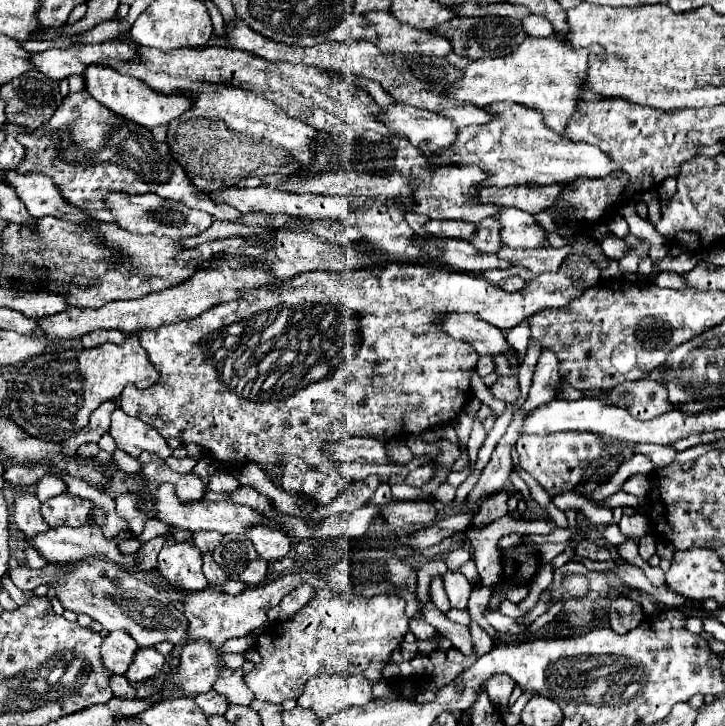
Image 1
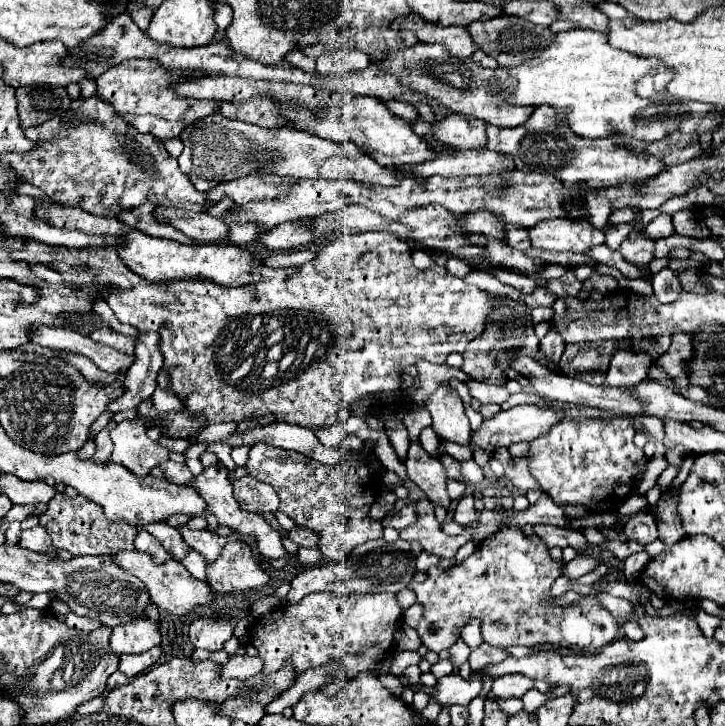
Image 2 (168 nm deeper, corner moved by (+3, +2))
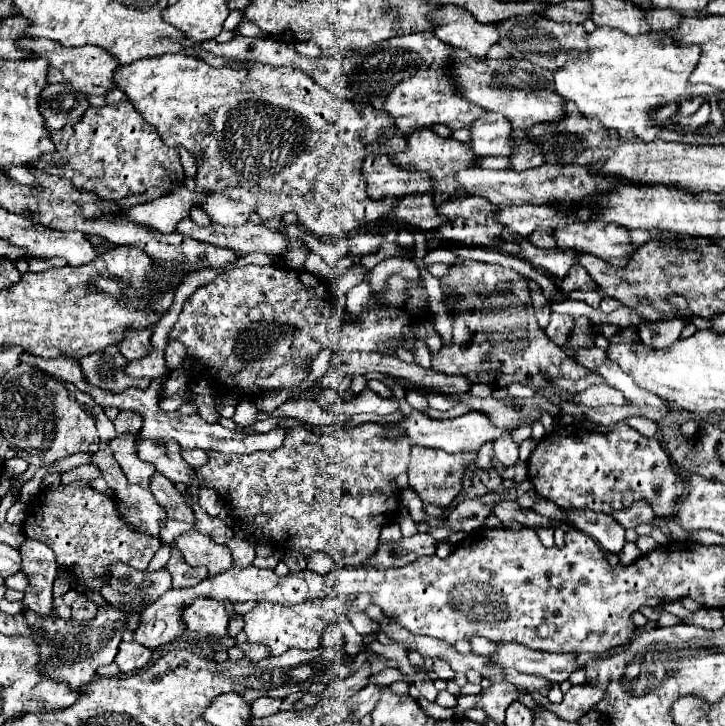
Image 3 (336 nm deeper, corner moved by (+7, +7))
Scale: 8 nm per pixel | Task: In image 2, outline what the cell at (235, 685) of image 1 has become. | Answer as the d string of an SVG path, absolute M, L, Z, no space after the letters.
M234 654L234 656L230 656L230 660L222 666L220 678L222 678L222 680L234 678L234 680L238 680L238 682L246 682L248 678L260 674L260 670L262 670L262 660Z

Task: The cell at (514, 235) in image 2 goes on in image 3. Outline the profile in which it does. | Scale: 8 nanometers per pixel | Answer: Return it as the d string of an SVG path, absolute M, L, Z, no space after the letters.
M536 231L534 235L530 235L528 239L530 239L530 243L536 245L536 247L546 247L546 249L554 249L554 247L556 247L554 239L550 239L546 233L540 233L540 231Z

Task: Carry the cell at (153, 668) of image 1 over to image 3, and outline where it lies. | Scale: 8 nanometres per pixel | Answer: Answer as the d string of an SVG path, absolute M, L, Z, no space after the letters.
M120 643L120 651L114 657L114 663L120 667L122 673L132 673L136 669L142 669L152 657L152 651L138 645L138 643Z

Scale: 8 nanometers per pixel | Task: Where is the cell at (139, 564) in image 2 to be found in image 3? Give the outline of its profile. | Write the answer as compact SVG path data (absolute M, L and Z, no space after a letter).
M196 599L184 611L184 621L190 631L200 633L202 637L210 637L214 641L228 637L228 615L224 615L224 605L214 603L212 599Z

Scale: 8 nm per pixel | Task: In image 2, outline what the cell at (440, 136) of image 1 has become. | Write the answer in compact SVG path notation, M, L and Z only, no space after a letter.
M448 114L430 124L432 138L440 140L452 150L484 148L486 144L486 124L462 114Z

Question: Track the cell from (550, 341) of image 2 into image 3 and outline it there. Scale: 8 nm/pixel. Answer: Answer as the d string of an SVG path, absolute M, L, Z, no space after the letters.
M552 313L552 321L544 331L546 331L550 341L554 341L556 345L562 345L562 343L568 341L568 337L572 333L572 327L574 327L574 317L572 315Z

